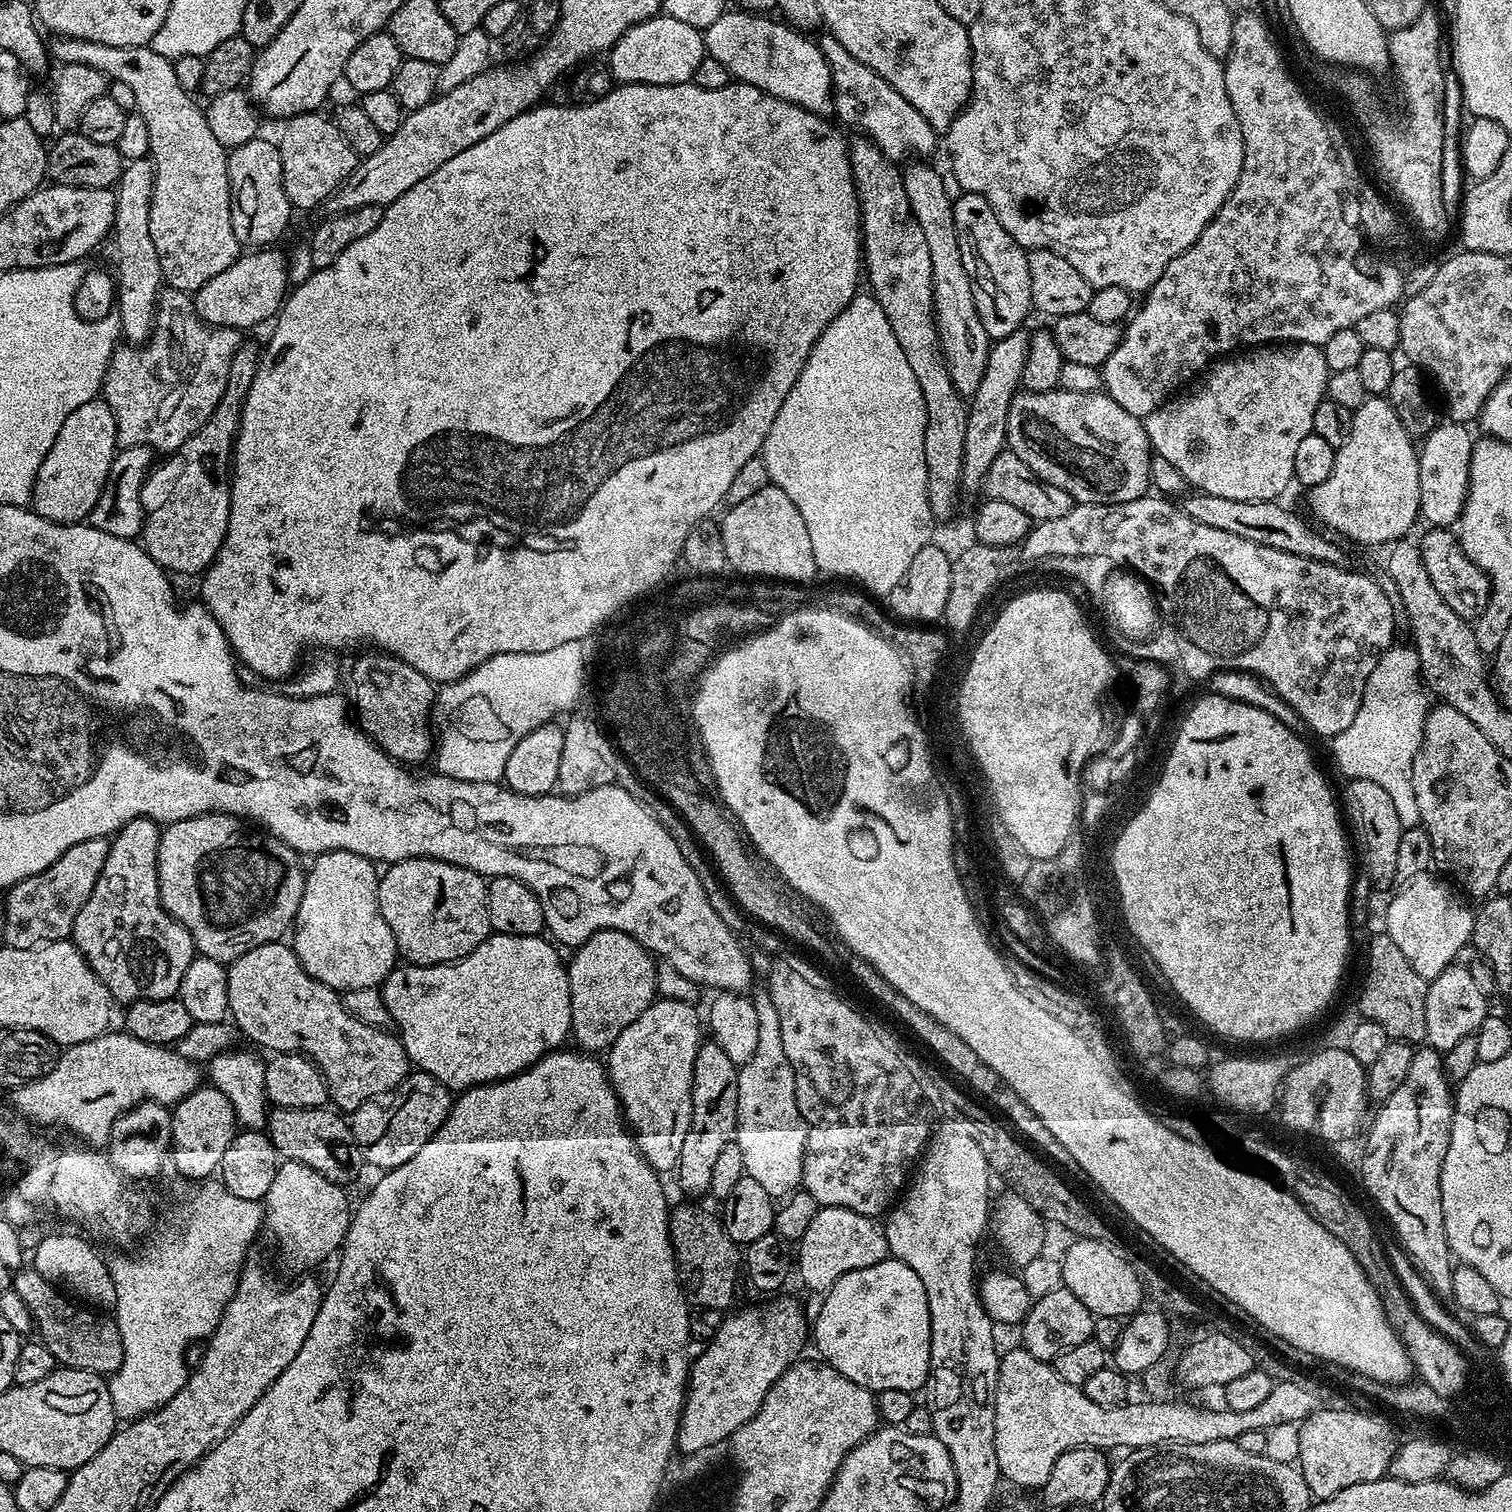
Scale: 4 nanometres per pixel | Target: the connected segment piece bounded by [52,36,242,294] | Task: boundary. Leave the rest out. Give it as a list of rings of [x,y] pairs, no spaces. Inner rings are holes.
[[[61,36],[53,39],[53,41],[52,52],[60,59],[59,63],[61,65],[85,64],[86,66],[94,66],[94,70],[98,70],[103,76],[108,77],[109,81],[121,80],[126,82],[126,86],[130,86],[130,90],[134,90],[136,112],[142,118],[146,118],[146,126],[150,126],[150,159],[156,171],[154,194],[150,202],[150,238],[154,238],[154,250],[158,250],[158,258],[164,271],[164,284],[169,288],[177,288],[180,292],[194,294],[203,284],[210,282],[210,278],[214,278],[214,274],[222,274],[222,270],[226,270],[226,266],[233,264],[242,255],[242,246],[234,234],[234,226],[232,225],[232,191],[228,181],[228,152],[218,142],[218,138],[214,138],[214,134],[204,117],[204,108],[201,105],[196,105],[192,101],[193,97],[190,93],[182,90],[182,86],[178,86],[178,78],[174,75],[173,61],[166,59],[162,54],[158,54],[149,45],[102,46],[102,42],[86,42],[69,36]]]

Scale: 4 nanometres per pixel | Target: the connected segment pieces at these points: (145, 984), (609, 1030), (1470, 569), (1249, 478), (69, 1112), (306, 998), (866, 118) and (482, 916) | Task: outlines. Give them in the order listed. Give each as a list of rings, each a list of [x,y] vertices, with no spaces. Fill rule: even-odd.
[[[139,816],[120,827],[119,832],[111,837],[108,853],[106,854],[106,864],[102,866],[102,872],[98,878],[98,882],[94,882],[94,890],[90,894],[90,898],[86,898],[86,906],[82,906],[82,910],[78,910],[78,918],[74,918],[74,926],[72,927],[70,937],[72,943],[75,944],[76,949],[84,955],[84,961],[94,970],[96,977],[108,987],[108,993],[112,996],[113,1001],[120,1003],[121,1000],[121,1005],[124,1006],[130,1005],[136,1000],[173,999],[173,997],[179,993],[182,974],[186,974],[186,966],[190,966],[190,962],[197,955],[194,942],[190,938],[190,930],[186,930],[186,926],[182,926],[175,920],[162,906],[162,902],[160,901],[158,870],[156,869],[156,851],[158,850],[161,831],[161,825],[148,816]]]
[[[613,928],[596,932],[573,952],[576,953],[572,961],[569,959],[566,964],[572,1011],[570,1036],[573,1041],[576,1039],[577,1049],[600,1054],[611,1048],[618,1034],[622,1034],[622,1030],[626,1030],[626,1026],[657,999],[658,964],[653,953],[630,938],[630,934]]]
[[[1432,526],[1427,530],[1429,532],[1418,540],[1418,547],[1426,566],[1426,574],[1430,574],[1430,582],[1434,582],[1434,590],[1442,594],[1442,602],[1446,602],[1454,614],[1469,622],[1475,621],[1486,610],[1492,593],[1488,576],[1478,566],[1474,566],[1474,562],[1470,562],[1455,531],[1444,526]]]
[[[1280,342],[1275,346],[1260,346],[1255,350],[1244,350],[1239,354],[1229,355],[1227,358],[1217,359],[1215,363],[1187,389],[1189,392],[1186,393],[1185,396],[1177,395],[1175,398],[1169,398],[1165,400],[1160,407],[1155,408],[1149,416],[1143,417],[1144,429],[1148,435],[1148,440],[1152,444],[1153,453],[1162,458],[1166,458],[1166,462],[1170,462],[1170,466],[1178,466],[1178,470],[1187,478],[1189,485],[1191,485],[1193,489],[1201,492],[1209,492],[1210,494],[1218,494],[1218,498],[1234,498],[1235,500],[1276,500],[1287,490],[1288,483],[1290,485],[1293,483],[1294,454],[1297,452],[1299,444],[1302,443],[1302,438],[1306,438],[1313,432],[1312,423],[1314,422],[1314,410],[1318,410],[1318,402],[1322,402],[1326,399],[1329,375],[1330,373],[1326,366],[1326,358],[1324,357],[1324,349],[1319,344]]]
[[[109,1030],[90,1042],[69,1044],[59,1053],[54,1070],[42,1078],[20,1088],[11,1089],[12,1104],[28,1120],[45,1124],[48,1128],[65,1128],[77,1136],[89,1149],[100,1150],[111,1138],[111,1127],[118,1117],[140,1103],[156,1101],[165,1106],[174,1106],[182,1098],[195,1092],[202,1084],[201,1065],[182,1058],[172,1046],[147,1044],[134,1038],[127,1030]]]
[[[287,943],[254,946],[227,965],[227,970],[231,1023],[254,1043],[273,1048],[273,1053],[298,1052],[314,1061],[324,1075],[329,1101],[341,1113],[355,1112],[362,1102],[389,1092],[410,1075],[410,1061],[399,1035],[358,1022],[344,1009],[337,989],[306,974]]]
[[[827,34],[821,36],[818,45],[830,66],[832,106],[835,115],[840,115],[839,123],[858,128],[854,130],[859,130],[872,140],[886,158],[895,162],[904,162],[909,158],[928,158],[938,140],[938,134],[930,122],[926,122],[926,118],[922,118],[922,114],[918,114],[918,110],[914,110],[914,106],[910,106],[910,102],[906,102],[906,98],[902,98],[902,94],[898,94],[890,82],[886,82],[886,78],[874,74],[870,66],[862,66],[862,62],[858,62],[858,58],[854,58],[854,54],[842,46],[842,42]]]
[[[424,857],[397,860],[389,863],[376,881],[378,910],[386,918],[386,926],[394,934],[397,953],[409,964],[450,964],[470,955],[490,935],[485,877],[468,868],[447,864],[441,860],[425,860]]]

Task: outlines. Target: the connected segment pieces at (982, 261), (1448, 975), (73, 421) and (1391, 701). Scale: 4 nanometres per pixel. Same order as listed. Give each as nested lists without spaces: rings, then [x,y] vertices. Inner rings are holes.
[[[961,191],[953,199],[954,222],[958,230],[958,246],[962,250],[962,266],[966,266],[966,274],[970,274],[970,282],[974,290],[974,302],[978,306],[978,314],[982,318],[982,326],[986,326],[989,341],[995,342],[1006,338],[1006,334],[1014,334],[1024,323],[1028,311],[1033,311],[1032,291],[1030,290],[1030,266],[1028,265],[1028,252],[1021,248],[1010,234],[1006,234],[1006,226],[998,222],[998,214],[982,198],[982,194]]]
[[[1453,962],[1437,977],[1428,981],[1424,1035],[1427,1047],[1435,1048],[1441,1054],[1449,1052],[1457,1042],[1462,1042],[1462,1038],[1475,1036],[1478,1026],[1482,1026],[1489,1014],[1488,1000],[1484,997],[1479,982],[1472,977],[1471,970],[1463,968],[1460,962]]]
[[[96,402],[91,405],[90,412],[104,416],[104,436],[80,436],[76,427],[81,417],[75,415],[66,418],[63,430],[58,438],[54,438],[54,446],[50,446],[50,454],[46,454],[46,458],[42,458],[42,466],[38,466],[30,507],[33,512],[55,524],[87,521],[88,515],[94,510],[94,502],[98,502],[98,494],[102,494],[102,486],[118,451],[116,415],[110,406]]]
[[[1390,647],[1384,651],[1382,658],[1378,658],[1378,666],[1374,666],[1374,674],[1370,674],[1366,682],[1366,690],[1362,694],[1358,714],[1354,714],[1354,722],[1350,722],[1346,730],[1342,730],[1330,740],[1332,756],[1336,759],[1336,764],[1340,767],[1344,778],[1369,780],[1377,786],[1382,786],[1382,790],[1386,790],[1386,794],[1390,794],[1391,800],[1394,801],[1394,810],[1398,810],[1398,818],[1405,829],[1414,828],[1420,824],[1418,802],[1414,798],[1412,763],[1414,754],[1420,752],[1424,723],[1430,711],[1429,697],[1426,695],[1426,688],[1420,674],[1420,659],[1415,647],[1407,647]]]

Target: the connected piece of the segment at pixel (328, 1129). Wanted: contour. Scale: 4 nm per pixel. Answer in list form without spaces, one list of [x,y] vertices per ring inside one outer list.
[[[273,1107],[268,1114],[266,1131],[272,1139],[273,1146],[284,1160],[302,1162],[302,1166],[318,1170],[318,1174],[330,1178],[335,1184],[351,1185],[351,1180],[359,1174],[360,1168],[362,1169],[360,1148],[352,1133],[351,1123],[331,1107]]]

